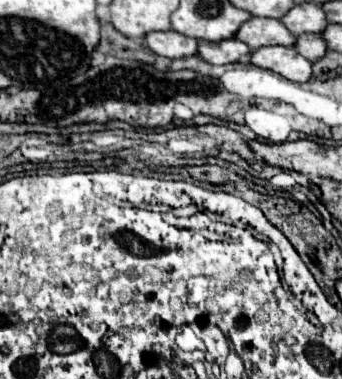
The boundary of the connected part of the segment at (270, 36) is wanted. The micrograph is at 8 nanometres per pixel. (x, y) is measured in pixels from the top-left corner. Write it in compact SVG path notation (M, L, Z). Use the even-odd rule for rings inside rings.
M257 16L243 22L235 38L245 42L251 48L261 48L261 46L271 46L271 44L293 46L295 42L295 36L279 20L257 18Z

